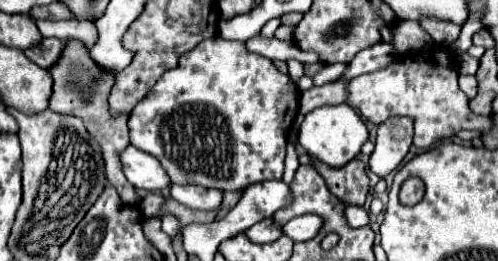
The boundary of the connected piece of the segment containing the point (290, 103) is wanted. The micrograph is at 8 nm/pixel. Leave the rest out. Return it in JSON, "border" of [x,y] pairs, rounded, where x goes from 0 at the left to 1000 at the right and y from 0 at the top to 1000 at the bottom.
{"border":[[[426,142],[369,203],[361,249],[333,272],[269,410],[257,456],[261,548],[309,594],[345,701],[394,701],[442,732],[494,724],[506,701],[566,678],[574,533],[598,433],[598,387],[598,333],[578,287],[562,280],[542,226],[502,203],[482,157]]]}

